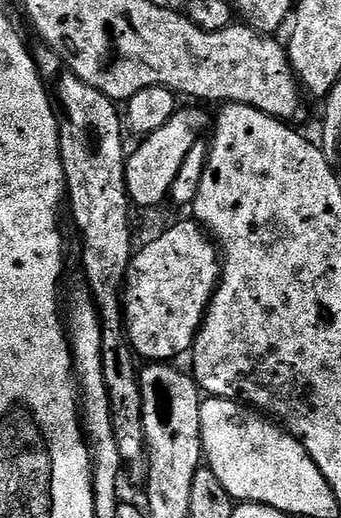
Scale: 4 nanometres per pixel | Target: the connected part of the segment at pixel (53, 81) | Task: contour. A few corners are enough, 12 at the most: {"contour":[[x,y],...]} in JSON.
{"contour":[[47,46],[66,204],[102,326],[114,438],[148,475],[138,357],[124,323],[132,264],[117,101]]}

